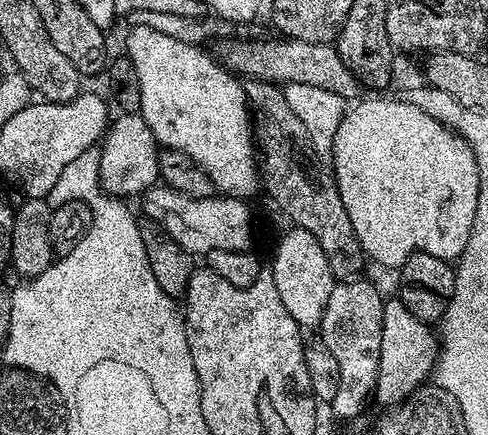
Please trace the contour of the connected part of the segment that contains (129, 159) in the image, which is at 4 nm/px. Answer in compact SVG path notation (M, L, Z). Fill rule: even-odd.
M120 112L108 124L106 133L102 136L99 151L99 178L103 190L112 197L120 199L138 198L147 192L160 180L159 155L160 146L157 144L153 131L145 123L143 114Z

